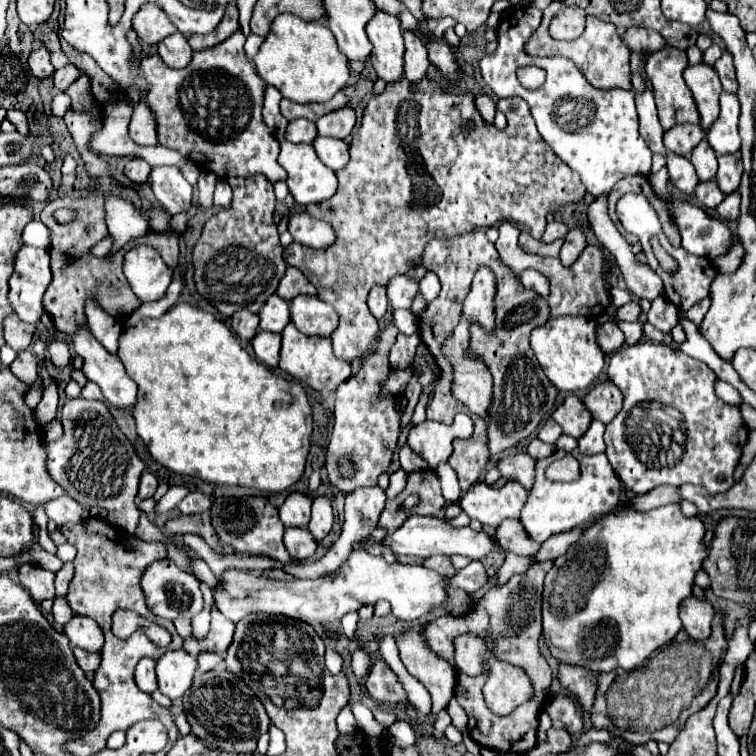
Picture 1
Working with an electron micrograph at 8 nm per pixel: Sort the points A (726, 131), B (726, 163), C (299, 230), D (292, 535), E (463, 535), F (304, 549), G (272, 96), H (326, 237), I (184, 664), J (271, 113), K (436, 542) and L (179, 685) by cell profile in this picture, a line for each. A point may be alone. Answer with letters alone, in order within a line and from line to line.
A
B
C H
D F
E K
G J
I L

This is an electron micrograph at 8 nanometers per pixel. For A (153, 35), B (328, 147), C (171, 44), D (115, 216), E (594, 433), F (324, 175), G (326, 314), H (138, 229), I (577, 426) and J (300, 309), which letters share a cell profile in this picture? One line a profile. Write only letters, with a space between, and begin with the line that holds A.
A
B
C
D H
E
F
G J
I

